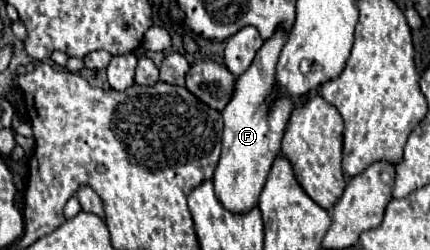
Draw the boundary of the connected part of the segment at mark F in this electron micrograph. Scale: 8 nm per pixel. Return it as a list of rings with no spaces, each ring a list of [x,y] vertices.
[[[279,27],[275,35],[263,43],[251,67],[243,75],[237,77],[235,93],[231,101],[227,103],[227,107],[221,111],[223,121],[225,121],[223,153],[213,175],[213,185],[215,185],[215,195],[219,197],[219,201],[233,213],[241,213],[257,205],[267,173],[277,153],[281,151],[285,127],[291,117],[291,109],[295,105],[291,97],[279,97],[279,99],[273,99],[271,103],[267,101],[277,85],[275,65],[285,41],[287,41],[287,31]]]

